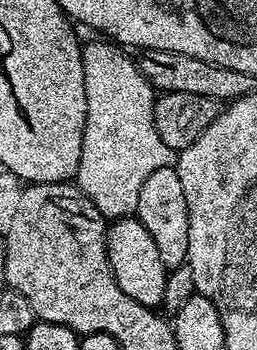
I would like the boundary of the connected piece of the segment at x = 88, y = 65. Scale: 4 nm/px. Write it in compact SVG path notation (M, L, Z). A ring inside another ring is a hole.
M95 37L92 43L84 42L83 68L85 69L85 137L81 145L81 161L74 182L93 201L93 205L103 214L104 220L114 221L135 215L137 201L141 197L141 185L156 169L172 166L173 153L165 141L157 134L153 121L153 109L157 92L139 71L139 64L130 59L122 46L103 37Z

